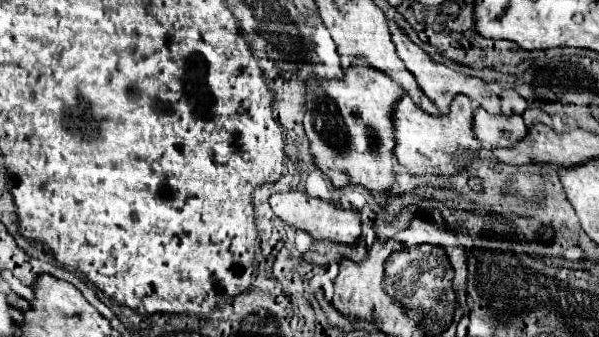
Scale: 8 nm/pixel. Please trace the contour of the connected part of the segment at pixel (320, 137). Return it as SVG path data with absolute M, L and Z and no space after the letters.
M356 58L352 60L352 66L342 68L344 76L338 80L328 80L328 78L318 78L312 76L304 80L306 88L306 116L304 116L304 130L310 140L310 152L314 156L316 166L332 180L336 188L342 188L350 182L366 186L380 202L384 202L384 192L390 190L394 184L394 134L392 134L392 110L396 100L404 94L396 86L396 82L390 76L384 76L384 72L376 72L376 68L368 68L364 60Z

